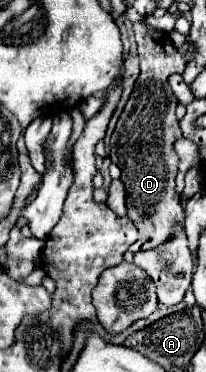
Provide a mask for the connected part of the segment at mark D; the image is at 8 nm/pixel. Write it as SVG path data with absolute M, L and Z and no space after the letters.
M135 23L135 41L139 45L141 75L137 79L137 85L131 93L131 99L125 105L125 109L117 121L117 127L111 135L111 141L109 141L109 159L121 169L121 181L127 189L127 215L139 231L139 239L129 247L131 253L149 251L149 249L159 247L159 243L165 243L167 239L171 239L177 233L173 229L175 223L185 223L185 213L183 213L183 207L179 203L179 193L175 191L179 157L173 149L175 139L181 137L181 129L179 129L179 121L175 117L177 97L173 95L173 91L169 87L169 77L173 73L185 71L185 59L181 57L181 53L175 51L173 43L169 41L169 35L165 35L161 31L153 31L143 23Z

